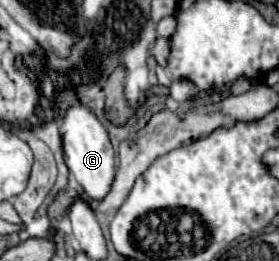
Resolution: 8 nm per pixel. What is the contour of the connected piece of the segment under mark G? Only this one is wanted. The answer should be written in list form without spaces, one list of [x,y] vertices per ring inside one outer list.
[[[78,103],[68,107],[60,133],[64,143],[64,161],[68,169],[72,171],[76,181],[82,185],[88,199],[92,201],[102,199],[110,191],[110,183],[114,179],[114,167],[116,167],[116,157],[114,157],[114,149],[112,149],[106,127],[98,121],[98,117],[92,113],[88,105]]]

